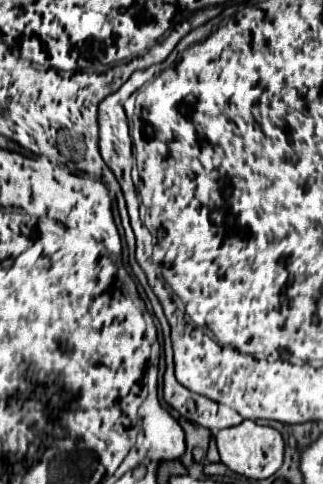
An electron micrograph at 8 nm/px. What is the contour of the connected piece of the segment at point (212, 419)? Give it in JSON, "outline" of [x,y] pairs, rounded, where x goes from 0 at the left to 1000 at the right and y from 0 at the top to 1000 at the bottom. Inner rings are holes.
{"outline":[[[359,407],[359,417],[375,450],[375,461],[384,471],[387,496],[396,512],[396,531],[399,531],[399,548],[409,556],[415,570],[427,576],[430,587],[449,601],[455,616],[471,628],[471,640],[477,653],[492,661],[498,671],[498,682],[505,688],[505,725],[511,733],[514,746],[514,764],[508,773],[505,787],[505,824],[542,845],[542,849],[554,849],[573,866],[585,866],[585,870],[598,870],[598,874],[610,874],[610,878],[622,878],[622,882],[635,882],[635,886],[647,886],[647,890],[684,890],[684,886],[697,886],[697,882],[721,882],[721,878],[740,878],[746,870],[752,870],[752,862],[734,853],[734,849],[721,849],[715,841],[703,841],[703,837],[684,837],[684,833],[672,833],[672,829],[653,829],[653,824],[641,824],[641,820],[628,820],[628,816],[610,816],[610,812],[591,812],[585,804],[573,804],[554,787],[548,787],[539,773],[539,746],[536,746],[536,719],[533,707],[526,698],[526,671],[511,655],[505,645],[505,636],[474,605],[471,597],[458,589],[455,572],[437,552],[421,541],[418,533],[418,514],[421,514],[421,494],[412,481],[412,475],[402,465],[402,455],[393,438],[390,417],[384,407]]]}

